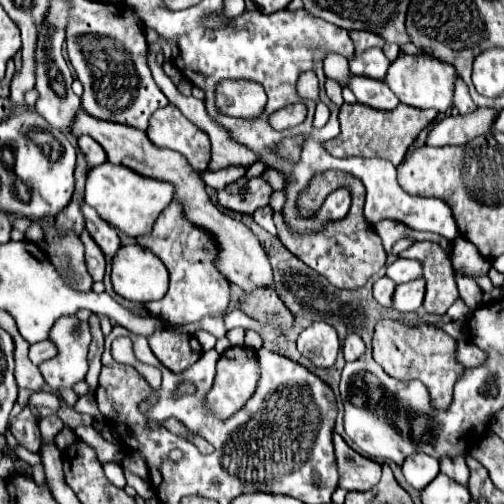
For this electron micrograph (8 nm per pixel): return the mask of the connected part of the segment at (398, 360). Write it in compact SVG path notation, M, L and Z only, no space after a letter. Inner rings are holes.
M381 320L375 326L372 340L374 360L383 370L397 380L421 380L431 396L431 406L439 410L447 410L451 406L453 388L465 366L457 360L457 342L445 332L431 326L415 326L407 328L395 320Z

